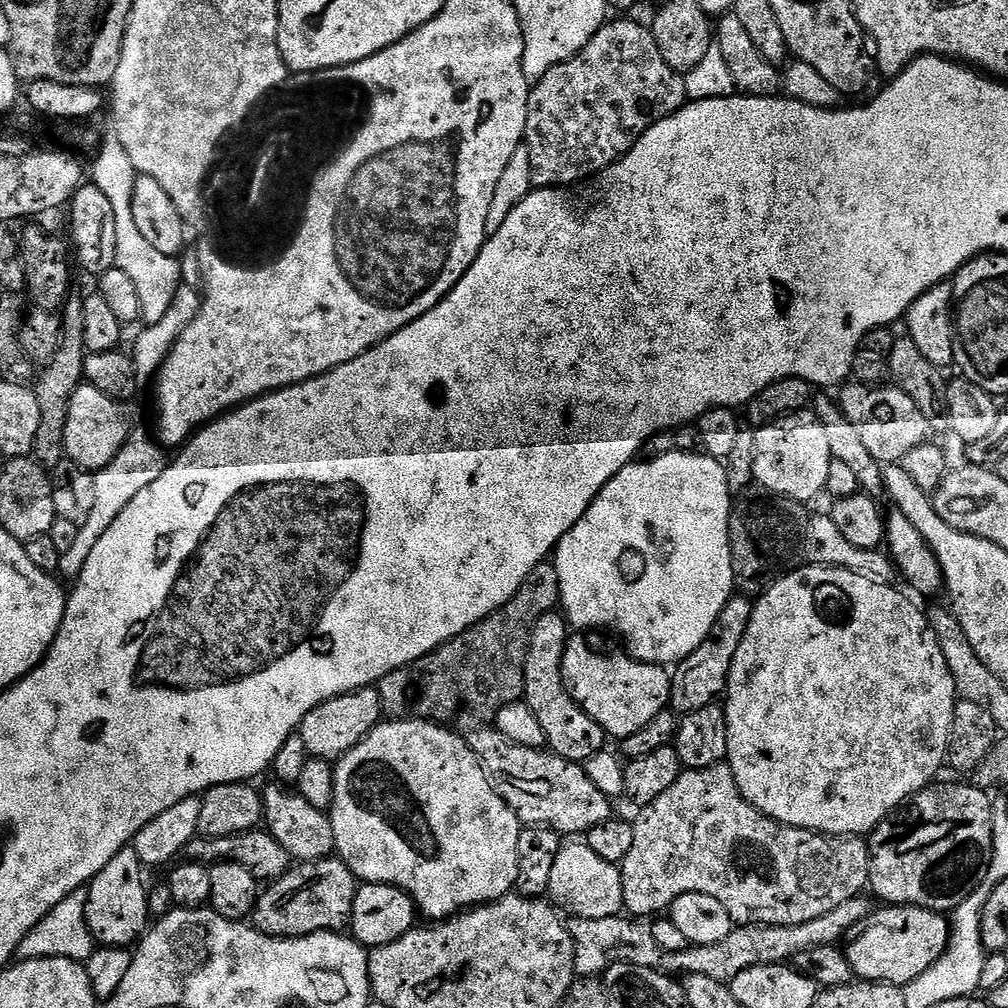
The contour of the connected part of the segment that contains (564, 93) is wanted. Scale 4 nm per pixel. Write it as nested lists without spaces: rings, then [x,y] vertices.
[[[609,19],[599,28],[593,36],[588,37],[586,46],[576,55],[569,58],[565,64],[554,66],[546,70],[546,74],[541,80],[535,81],[531,85],[528,94],[528,117],[526,118],[526,130],[524,131],[523,147],[528,148],[528,176],[532,179],[531,187],[537,188],[566,188],[579,185],[580,180],[595,177],[601,172],[605,172],[616,160],[620,160],[650,130],[652,124],[657,124],[662,118],[674,114],[679,108],[684,107],[686,103],[686,93],[684,91],[684,76],[673,70],[662,58],[662,54],[656,48],[656,43],[652,37],[651,27],[639,24],[636,20],[612,20]]]

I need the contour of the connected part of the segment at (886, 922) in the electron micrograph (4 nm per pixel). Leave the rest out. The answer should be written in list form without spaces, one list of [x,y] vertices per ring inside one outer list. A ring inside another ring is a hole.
[[[880,906],[851,933],[847,941],[846,963],[852,967],[853,977],[861,981],[905,986],[944,957],[949,935],[947,915],[925,908]]]

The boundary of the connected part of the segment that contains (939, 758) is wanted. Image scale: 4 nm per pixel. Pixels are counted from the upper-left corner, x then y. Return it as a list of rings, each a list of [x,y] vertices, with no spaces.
[[[807,567],[800,568],[797,572],[789,571],[779,577],[763,593],[765,596],[760,601],[755,601],[746,634],[730,666],[726,699],[722,704],[728,727],[726,763],[731,766],[736,785],[744,799],[749,800],[769,820],[776,820],[785,828],[804,828],[808,832],[819,832],[829,838],[864,838],[897,808],[939,777],[936,775],[939,774],[940,767],[945,767],[948,758],[948,739],[958,699],[956,687],[950,674],[950,666],[946,666],[940,639],[928,625],[923,607],[920,609],[910,597],[903,596],[898,587],[881,583],[871,576],[846,568]]]

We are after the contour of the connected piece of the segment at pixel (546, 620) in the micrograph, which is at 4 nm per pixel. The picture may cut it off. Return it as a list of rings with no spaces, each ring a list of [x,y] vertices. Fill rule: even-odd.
[[[553,610],[542,614],[538,622],[534,622],[532,631],[528,633],[528,653],[524,667],[524,695],[522,700],[533,711],[534,717],[542,726],[547,747],[562,759],[583,765],[595,755],[605,751],[606,733],[594,718],[587,716],[583,708],[576,705],[576,699],[569,694],[564,685],[562,674],[562,658],[568,645],[570,625],[559,611]]]

